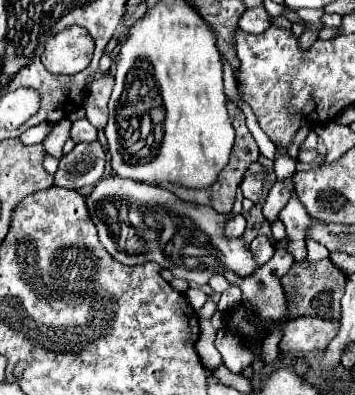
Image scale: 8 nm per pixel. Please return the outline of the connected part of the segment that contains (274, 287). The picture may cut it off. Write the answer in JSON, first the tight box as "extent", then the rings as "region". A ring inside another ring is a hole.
{"extent":[225,250,293,320],"region":[[[277,250],[273,258],[255,274],[241,278],[225,272],[225,278],[241,288],[243,302],[247,300],[261,316],[269,320],[283,320],[287,318],[287,298],[283,296],[283,286],[279,284],[277,272],[287,272],[293,262],[293,256],[287,256],[285,250]]]}

